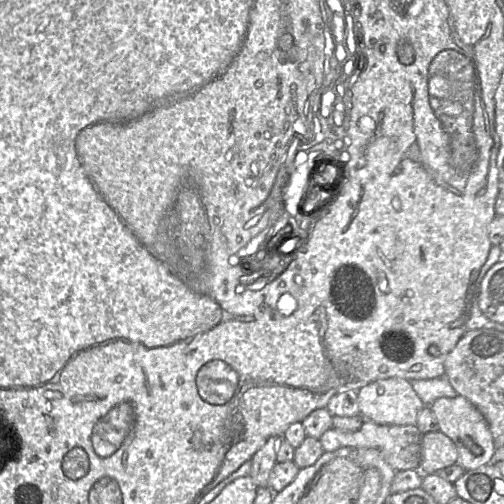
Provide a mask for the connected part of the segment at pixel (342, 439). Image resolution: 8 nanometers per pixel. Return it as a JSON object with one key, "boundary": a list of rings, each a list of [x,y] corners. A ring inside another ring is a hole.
{"boundary":[[[364,420],[361,428],[356,432],[344,432],[331,427],[322,434],[319,440],[325,452],[335,451],[343,447],[375,449],[395,471],[406,471],[419,470],[422,435],[416,425],[379,425]]]}

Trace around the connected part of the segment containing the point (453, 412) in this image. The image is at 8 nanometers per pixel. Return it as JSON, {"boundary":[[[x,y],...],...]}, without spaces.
{"boundary":[[[463,396],[436,399],[430,409],[437,421],[439,431],[446,435],[456,446],[458,458],[456,464],[465,471],[475,470],[492,463],[495,452],[494,441],[489,426],[482,414]]]}

